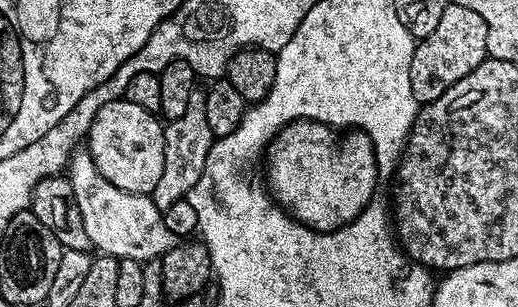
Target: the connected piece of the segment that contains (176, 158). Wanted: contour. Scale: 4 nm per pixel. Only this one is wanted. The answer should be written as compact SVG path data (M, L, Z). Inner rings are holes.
M197 87L190 95L190 103L186 107L186 115L167 122L164 125L164 162L162 176L158 178L158 187L150 194L153 203L164 210L173 203L185 200L189 191L202 176L202 167L206 167L206 155L210 155L210 147L214 140L210 127L206 124L205 90Z

